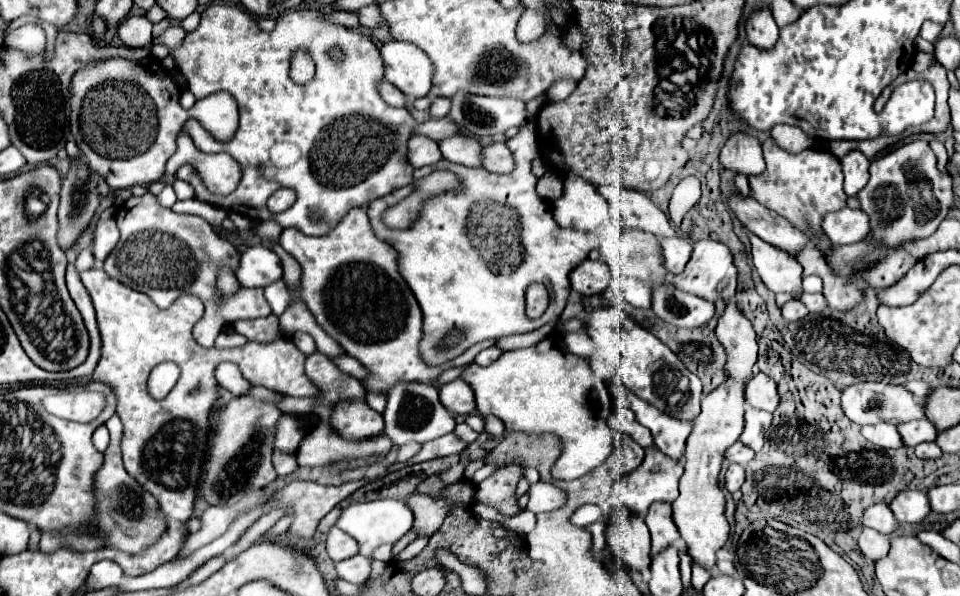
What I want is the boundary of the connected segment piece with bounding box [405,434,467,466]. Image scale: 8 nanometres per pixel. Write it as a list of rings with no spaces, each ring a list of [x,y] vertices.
[[[445,434],[437,440],[431,440],[431,442],[425,442],[423,448],[413,456],[409,458],[405,464],[417,464],[417,462],[425,462],[425,460],[433,460],[433,458],[439,458],[439,456],[451,456],[451,454],[459,454],[467,448],[465,442],[461,442],[455,434]]]

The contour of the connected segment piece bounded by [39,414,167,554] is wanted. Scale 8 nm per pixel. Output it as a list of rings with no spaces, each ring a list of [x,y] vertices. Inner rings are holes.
[[[111,416],[105,426],[109,428],[111,434],[111,444],[105,450],[105,462],[101,466],[101,470],[95,476],[97,482],[97,490],[95,490],[95,498],[97,500],[96,517],[93,518],[93,536],[81,534],[81,536],[59,536],[59,534],[41,534],[41,544],[39,548],[43,552],[55,552],[59,548],[68,547],[75,551],[91,551],[99,547],[113,546],[119,548],[123,552],[129,554],[139,554],[143,552],[147,546],[155,544],[155,540],[167,530],[167,522],[165,516],[159,508],[159,502],[143,488],[137,484],[137,480],[133,476],[127,474],[127,470],[123,468],[123,460],[121,460],[121,420],[119,416]]]

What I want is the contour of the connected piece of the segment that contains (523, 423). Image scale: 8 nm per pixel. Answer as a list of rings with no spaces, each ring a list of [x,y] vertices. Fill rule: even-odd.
[[[547,336],[535,346],[509,350],[499,360],[495,360],[491,366],[477,366],[469,364],[465,366],[463,380],[471,384],[475,390],[475,402],[477,410],[483,416],[497,416],[503,420],[507,432],[529,432],[529,434],[543,434],[553,432],[561,438],[561,458],[553,466],[553,478],[557,480],[575,480],[587,474],[589,470],[603,464],[603,460],[613,450],[613,430],[605,418],[599,418],[597,412],[591,408],[591,392],[593,392],[593,374],[587,364],[587,360],[581,360],[567,352],[565,344],[559,340],[559,336]]]

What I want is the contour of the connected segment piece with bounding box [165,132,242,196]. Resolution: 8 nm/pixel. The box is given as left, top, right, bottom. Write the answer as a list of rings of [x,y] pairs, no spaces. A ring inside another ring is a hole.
[[[181,132],[179,138],[177,138],[177,152],[175,152],[173,158],[167,161],[165,174],[176,174],[177,168],[179,168],[181,164],[186,163],[190,163],[196,167],[202,182],[210,192],[222,196],[233,192],[237,188],[242,177],[241,166],[237,164],[237,160],[235,160],[233,156],[229,156],[229,154],[217,154],[217,156],[213,156],[213,154],[203,153],[193,146],[191,138],[189,138],[185,132]]]

